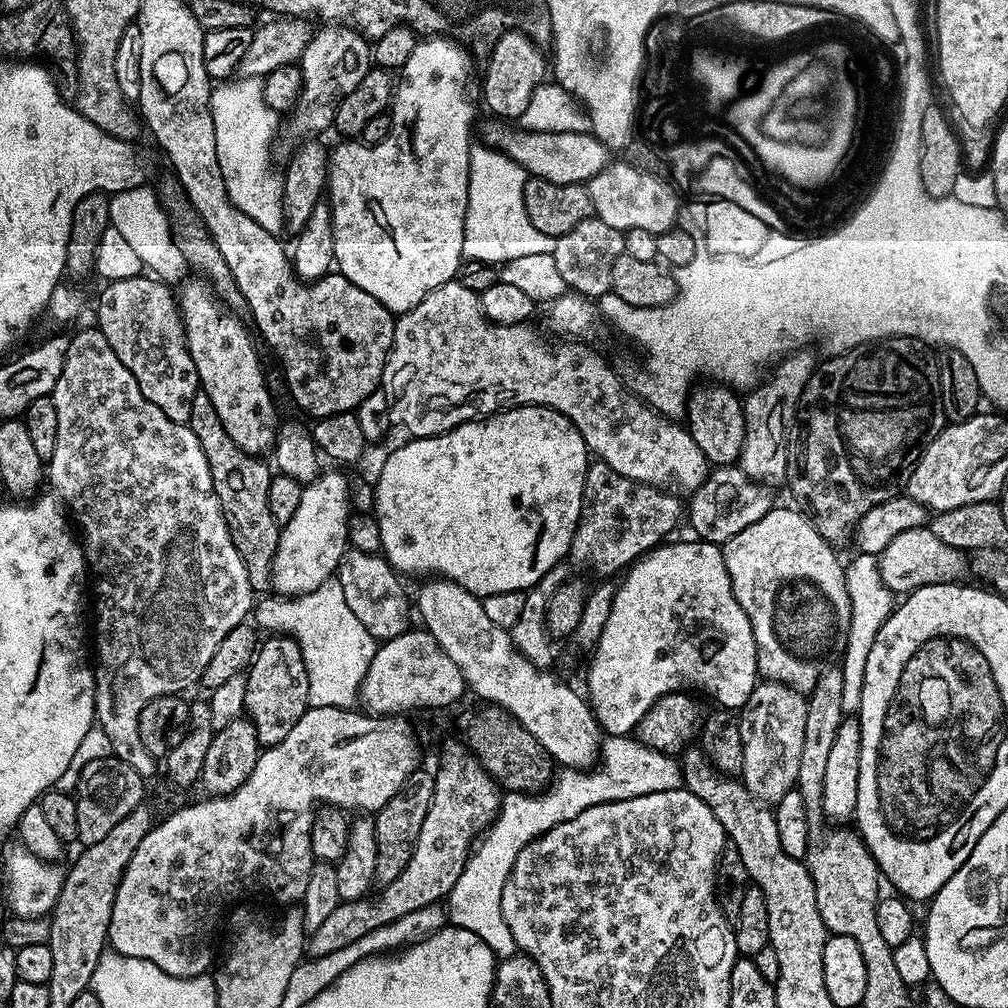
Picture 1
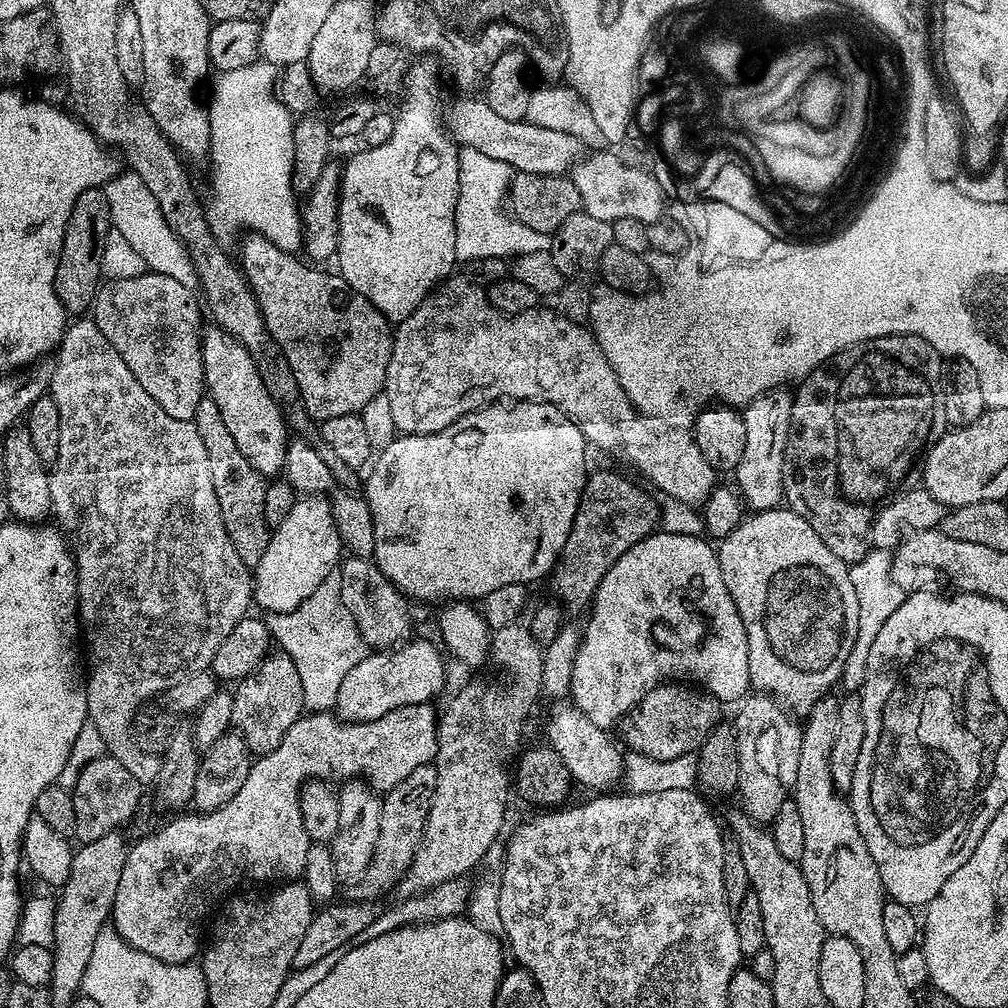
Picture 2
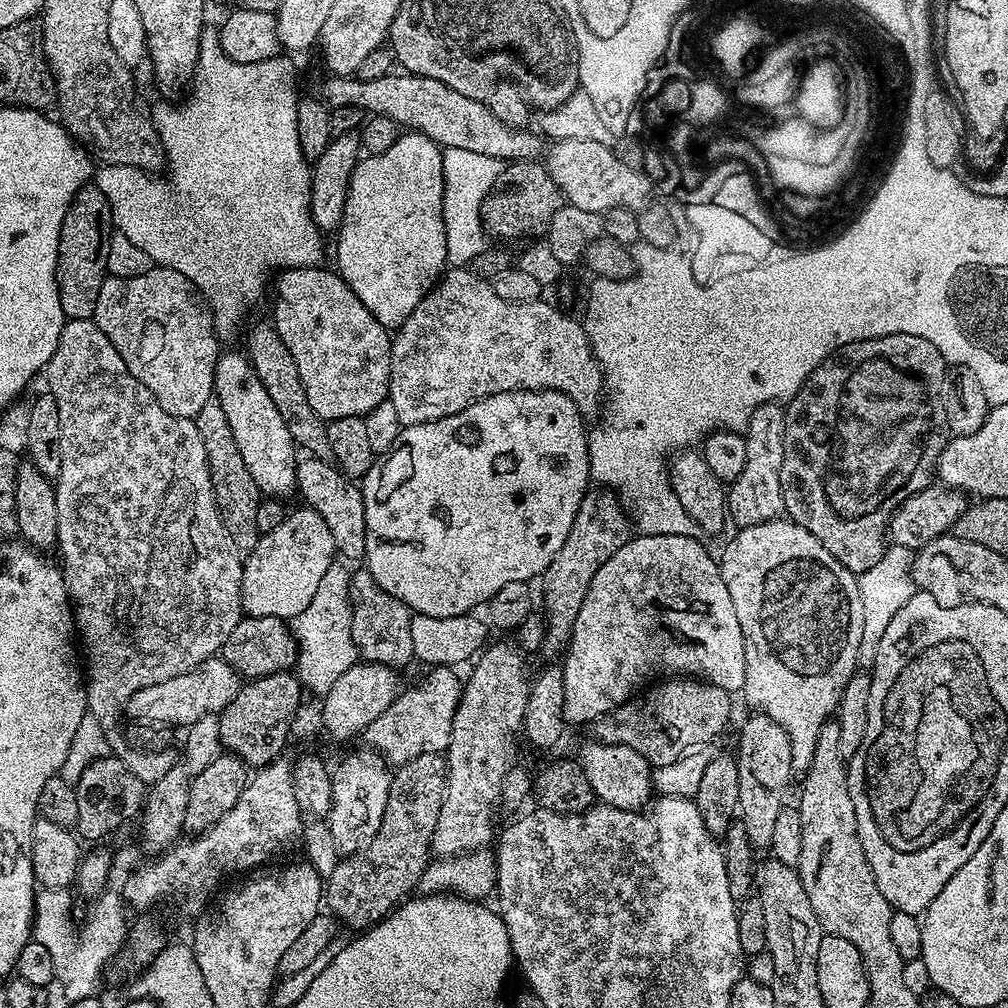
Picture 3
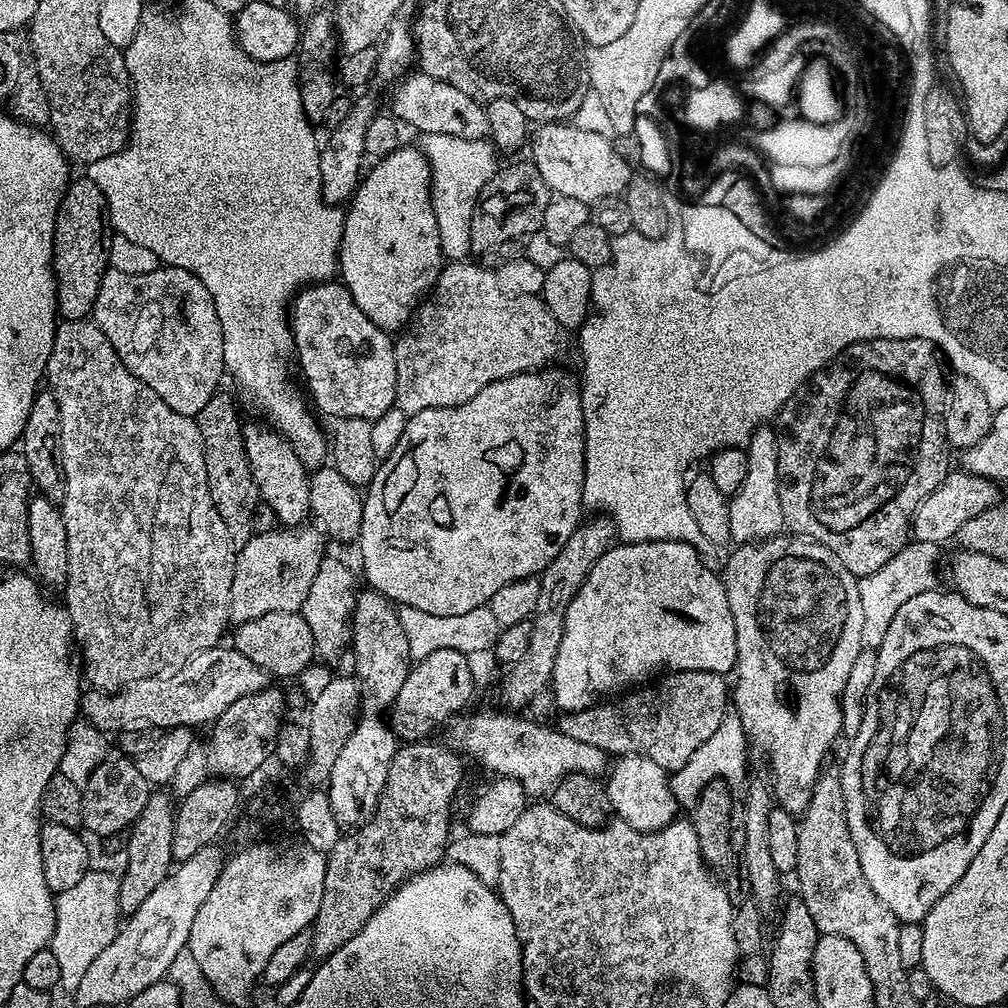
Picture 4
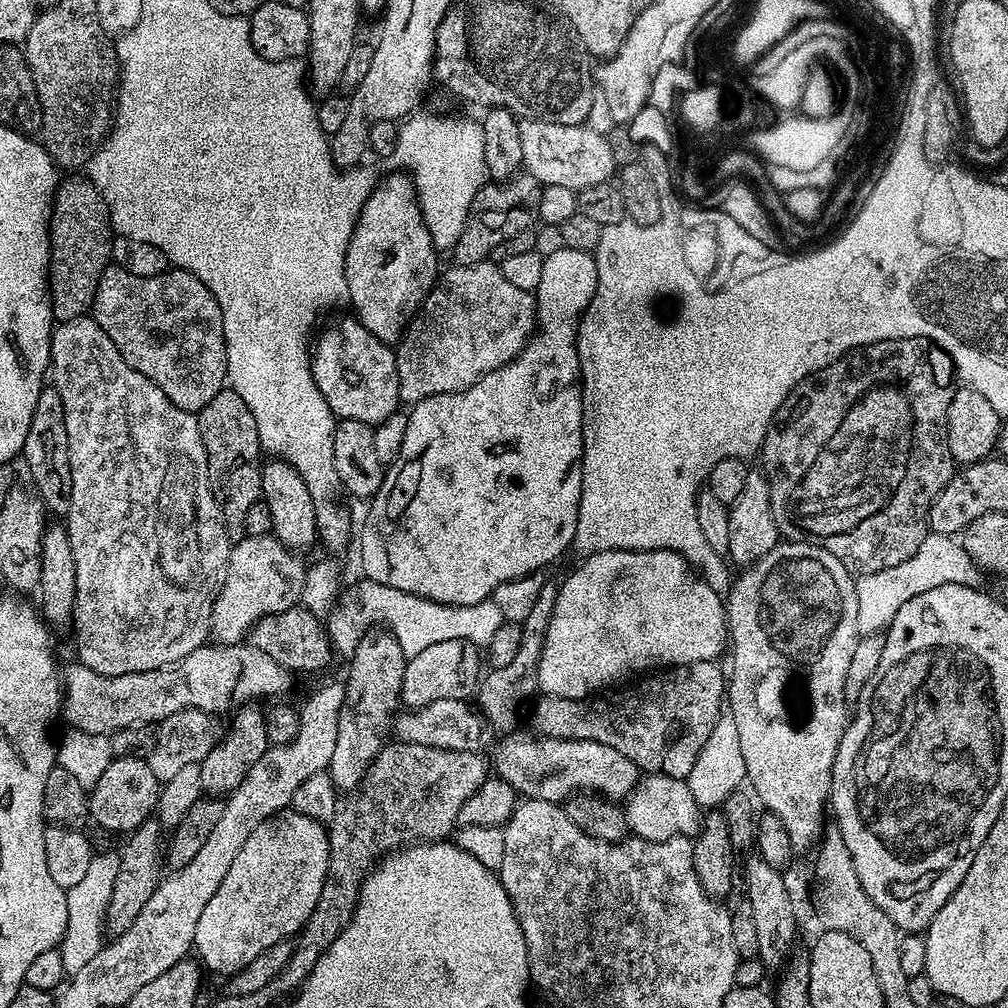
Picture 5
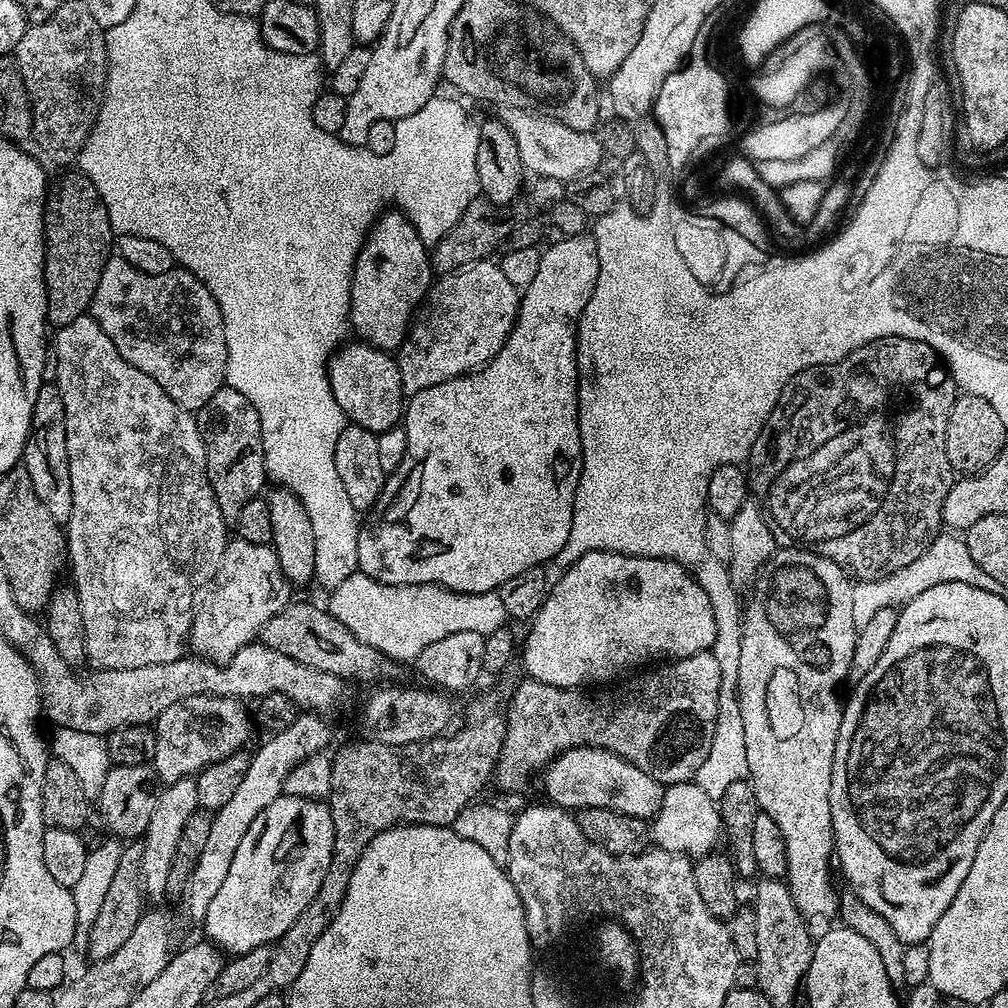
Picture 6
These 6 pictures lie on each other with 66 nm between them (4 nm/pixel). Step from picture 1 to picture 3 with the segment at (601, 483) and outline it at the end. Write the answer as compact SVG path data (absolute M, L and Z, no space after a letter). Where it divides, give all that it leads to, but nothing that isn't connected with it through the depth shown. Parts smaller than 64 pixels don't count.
M603 486L593 487L585 492L574 518L574 526L570 526L570 534L566 534L566 542L562 542L562 550L558 550L550 566L546 566L539 581L540 588L538 584L539 599L540 596L544 599L542 656L545 656L545 661L555 661L567 649L568 640L572 637L574 618L582 608L582 598L586 598L590 582L594 582L594 574L598 574L602 562L606 562L606 558L614 558L614 554L618 554L618 550L622 550L622 546L626 546L633 535L634 525L629 513L615 492Z

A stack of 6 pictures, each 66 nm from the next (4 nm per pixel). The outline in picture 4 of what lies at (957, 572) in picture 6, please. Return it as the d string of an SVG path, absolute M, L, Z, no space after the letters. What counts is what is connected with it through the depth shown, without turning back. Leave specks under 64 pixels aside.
M921 540L909 542L904 545L902 550L898 550L898 554L894 554L894 558L890 558L890 562L886 562L886 566L874 570L874 574L859 577L858 598L862 598L862 645L865 649L879 648L882 638L886 638L886 630L890 626L894 614L898 614L898 610L902 610L902 606L906 606L906 602L910 602L910 598L923 592L931 592L937 587L936 563L940 560L940 552L942 552L942 548L939 544Z

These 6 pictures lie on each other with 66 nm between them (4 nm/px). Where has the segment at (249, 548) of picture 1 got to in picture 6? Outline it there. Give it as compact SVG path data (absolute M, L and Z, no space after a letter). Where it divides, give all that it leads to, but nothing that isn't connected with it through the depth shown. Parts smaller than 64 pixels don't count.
M225 386L195 413L195 417L200 437L205 443L210 486L216 495L218 507L222 510L222 518L228 526L235 525L246 502L257 499L265 491L266 473L260 415L258 410L254 410L254 402L250 402L246 394L238 394L238 390Z

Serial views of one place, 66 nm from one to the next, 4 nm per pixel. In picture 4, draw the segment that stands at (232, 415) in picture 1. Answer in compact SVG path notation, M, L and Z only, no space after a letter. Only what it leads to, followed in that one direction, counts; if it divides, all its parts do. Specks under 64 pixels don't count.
M267 423L244 424L244 445L250 472L256 479L259 499L274 510L277 521L284 526L300 526L311 513L309 469L298 458L292 444Z

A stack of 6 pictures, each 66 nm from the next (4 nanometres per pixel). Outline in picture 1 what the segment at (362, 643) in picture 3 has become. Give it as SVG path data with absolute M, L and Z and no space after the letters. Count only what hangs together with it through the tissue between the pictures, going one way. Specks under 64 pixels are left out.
M352 548L340 559L335 579L339 580L342 586L342 594L346 594L346 606L354 610L358 622L362 622L366 630L370 630L370 634L377 642L393 640L398 638L398 634L409 631L409 593L408 596L404 593L404 588L400 585L401 577L396 569L388 565L383 555L363 553L362 550Z

